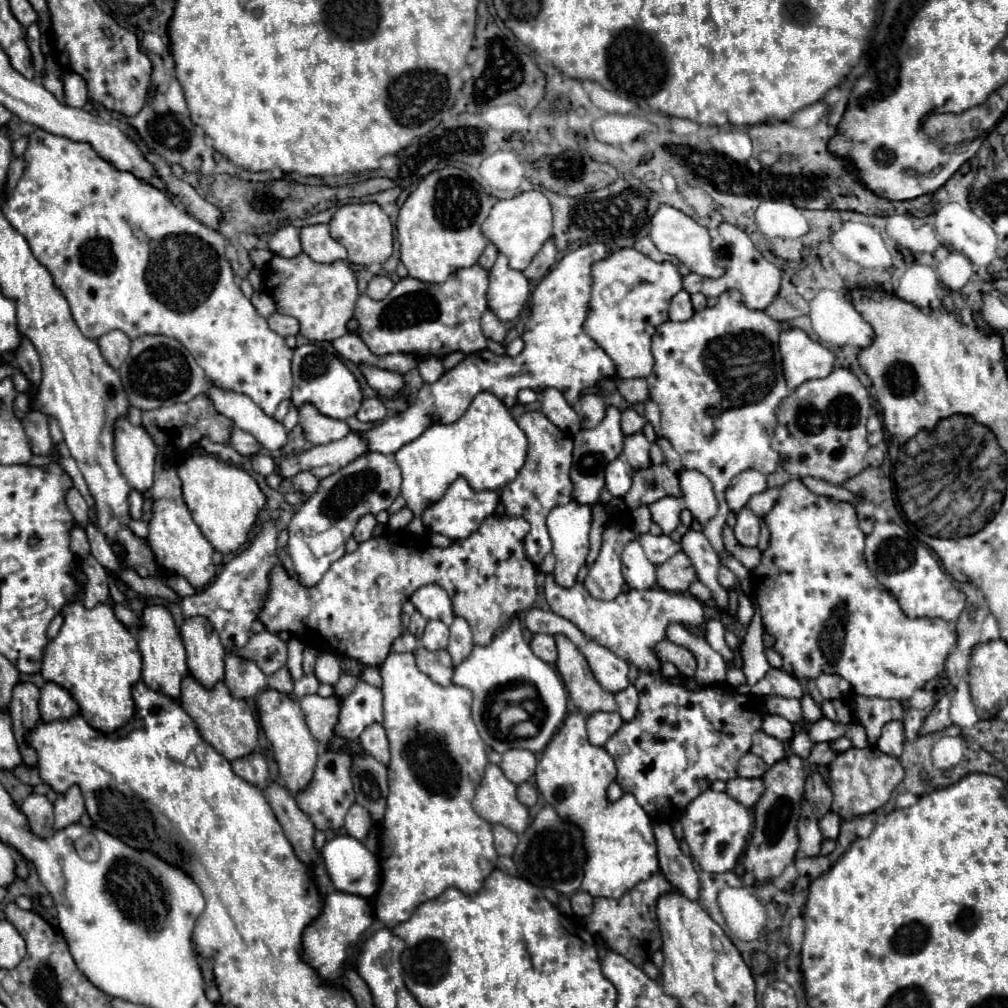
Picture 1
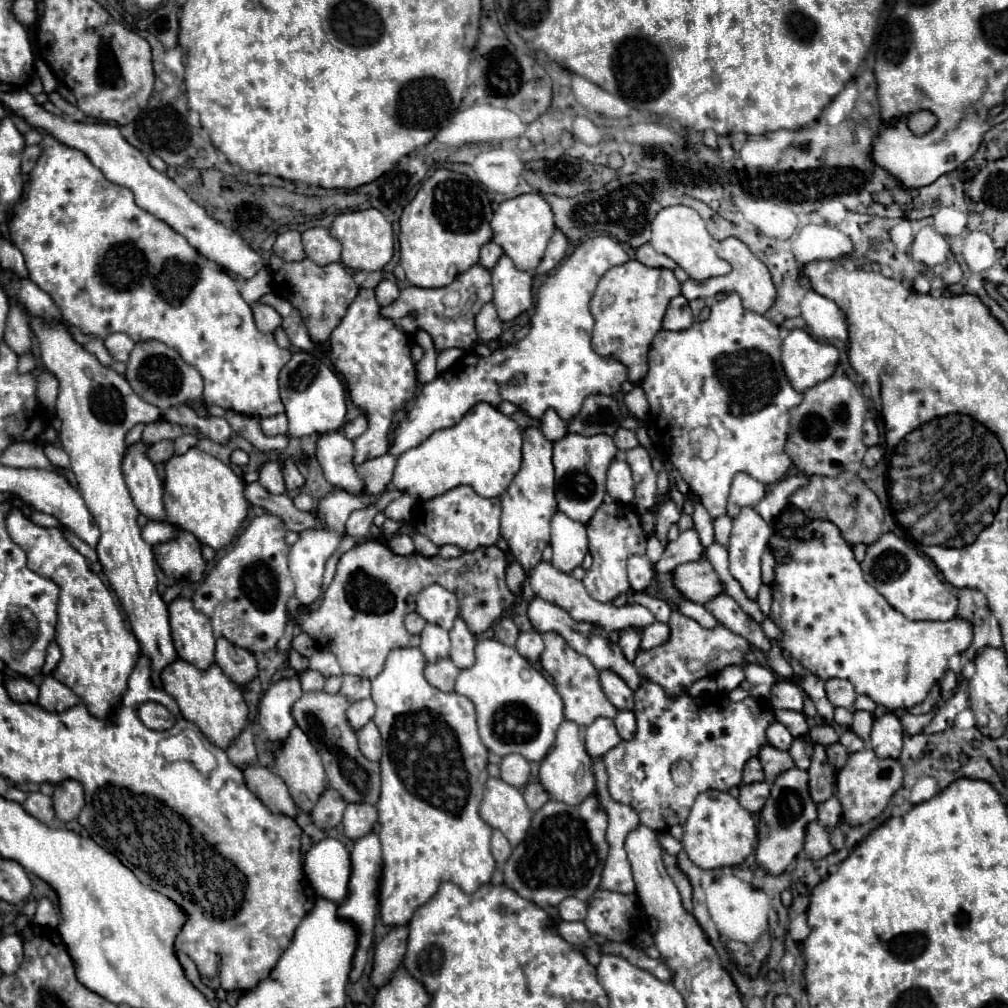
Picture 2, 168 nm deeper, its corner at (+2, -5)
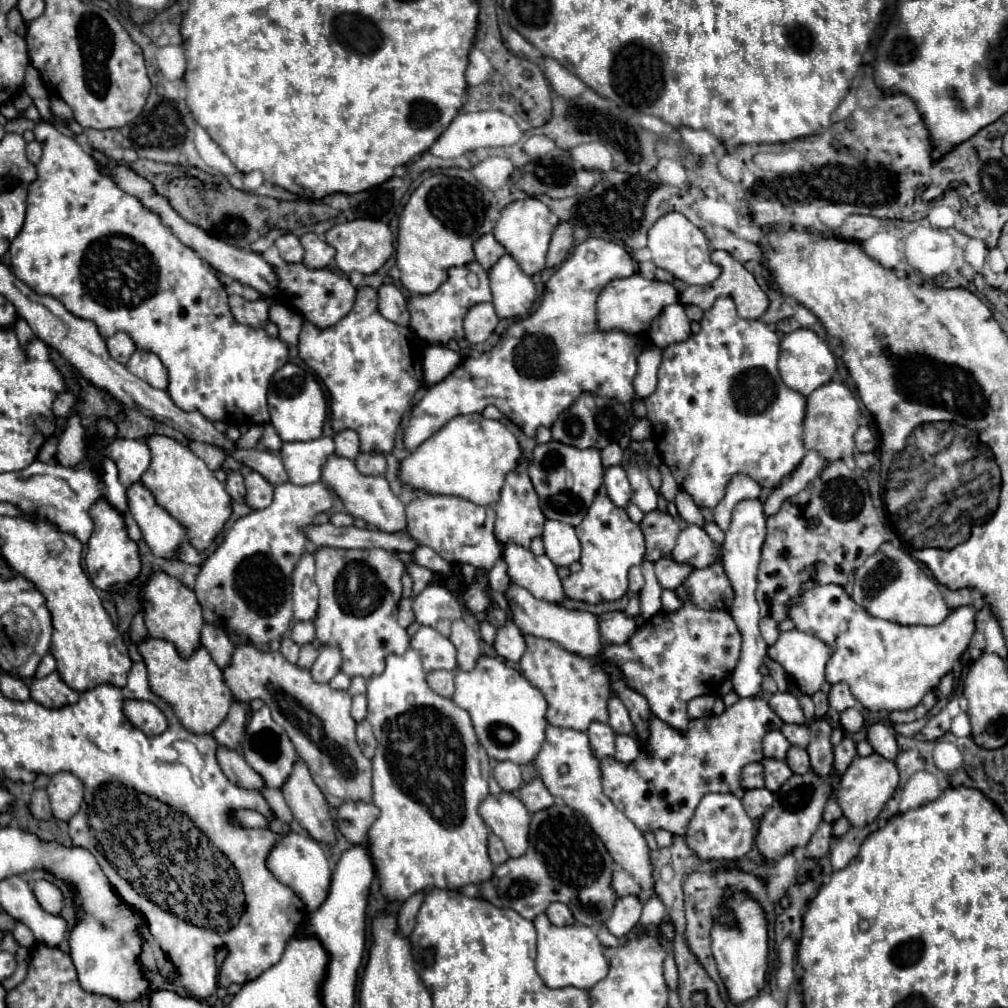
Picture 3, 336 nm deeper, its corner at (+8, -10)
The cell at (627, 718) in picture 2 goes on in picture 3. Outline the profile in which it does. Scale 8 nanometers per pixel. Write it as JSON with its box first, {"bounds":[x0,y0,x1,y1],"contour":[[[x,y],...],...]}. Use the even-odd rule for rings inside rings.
{"bounds":[615,734,639,762],"contour":[[[617,734],[615,736],[615,748],[617,748],[615,758],[619,762],[633,762],[639,754],[639,746],[637,746],[635,738],[629,734]]]}

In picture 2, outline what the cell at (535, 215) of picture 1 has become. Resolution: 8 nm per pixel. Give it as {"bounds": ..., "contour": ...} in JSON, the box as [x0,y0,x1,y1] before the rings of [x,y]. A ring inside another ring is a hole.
{"bounds":[491,193,557,271],"contour":[[[537,193],[505,199],[499,205],[499,209],[495,211],[495,215],[491,219],[491,227],[493,227],[493,241],[497,245],[503,245],[505,255],[509,255],[515,261],[515,267],[523,269],[523,271],[535,271],[535,267],[539,265],[539,261],[545,255],[545,247],[547,247],[551,235],[557,229],[551,207]]]}

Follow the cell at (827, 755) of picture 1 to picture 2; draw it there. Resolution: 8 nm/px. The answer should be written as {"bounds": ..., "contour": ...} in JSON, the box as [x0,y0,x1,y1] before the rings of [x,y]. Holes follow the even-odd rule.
{"bounds":[827,743,849,769],"contour":[[[841,743],[829,745],[829,747],[827,747],[827,755],[829,755],[831,765],[837,767],[837,769],[845,767],[845,763],[847,763],[847,759],[849,759],[849,753],[847,753],[847,749],[845,749]]]}

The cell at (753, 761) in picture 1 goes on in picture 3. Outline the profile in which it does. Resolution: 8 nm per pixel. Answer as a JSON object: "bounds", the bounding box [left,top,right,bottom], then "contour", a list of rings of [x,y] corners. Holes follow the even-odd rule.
{"bounds":[741,762,763,790],"contour":[[[759,762],[745,766],[741,774],[741,788],[751,790],[751,788],[761,788],[761,786],[763,786],[763,766]]]}

